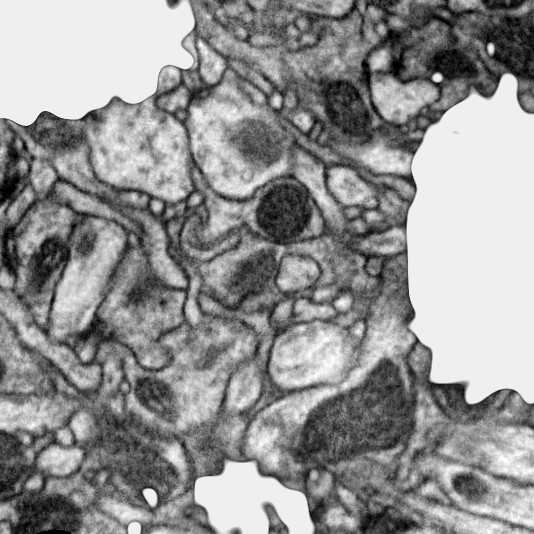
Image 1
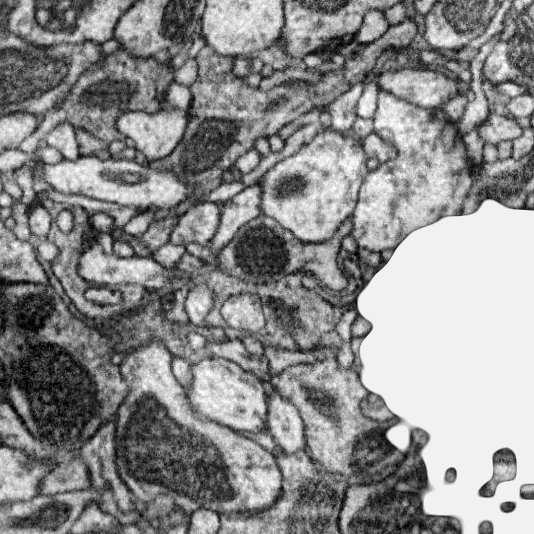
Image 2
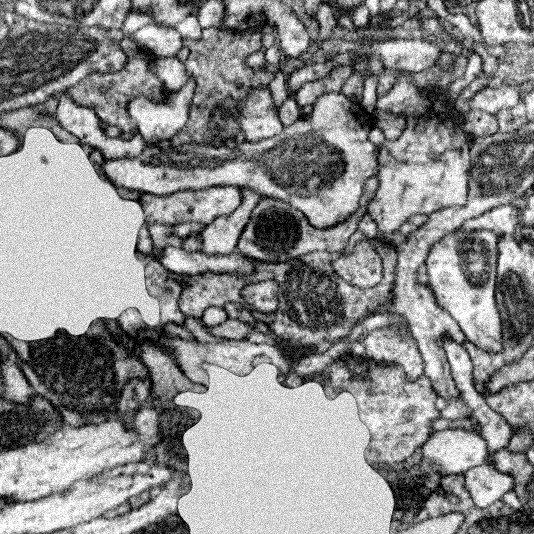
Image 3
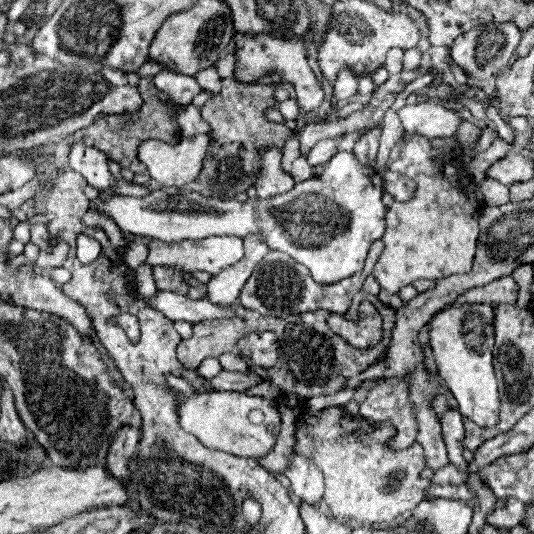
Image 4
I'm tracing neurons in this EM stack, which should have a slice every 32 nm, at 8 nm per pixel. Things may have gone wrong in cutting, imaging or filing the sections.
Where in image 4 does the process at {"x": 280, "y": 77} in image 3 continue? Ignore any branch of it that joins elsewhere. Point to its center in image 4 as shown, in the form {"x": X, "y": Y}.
{"x": 289, "y": 152}

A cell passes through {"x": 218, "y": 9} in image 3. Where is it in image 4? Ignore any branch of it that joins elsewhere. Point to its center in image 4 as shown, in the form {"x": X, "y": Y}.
{"x": 225, "y": 69}

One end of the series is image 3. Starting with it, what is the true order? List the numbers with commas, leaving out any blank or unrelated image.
3, 4, 1, 2

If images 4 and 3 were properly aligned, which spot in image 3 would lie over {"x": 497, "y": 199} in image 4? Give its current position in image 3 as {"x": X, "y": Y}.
{"x": 487, "y": 128}

